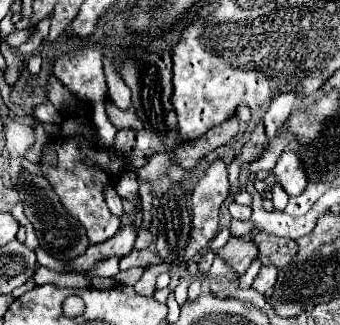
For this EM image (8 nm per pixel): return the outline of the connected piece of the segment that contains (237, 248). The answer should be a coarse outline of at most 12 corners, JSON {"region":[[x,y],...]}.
{"region":[[230,237],[218,255],[238,275],[256,259],[256,243],[244,237]]}

